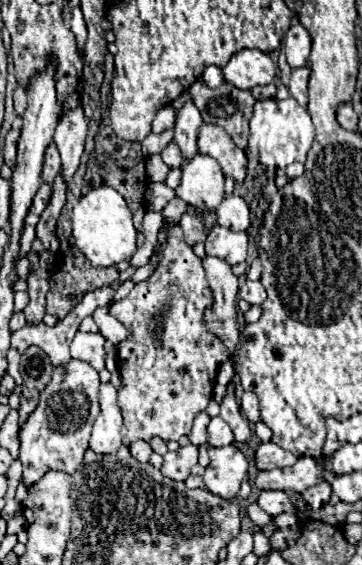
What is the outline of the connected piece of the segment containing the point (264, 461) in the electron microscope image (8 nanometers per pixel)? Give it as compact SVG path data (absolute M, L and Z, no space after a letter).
M262 443L256 451L256 467L260 471L272 471L272 469L282 469L282 467L290 467L292 463L296 463L298 457L294 457L290 451L282 449L276 443Z

